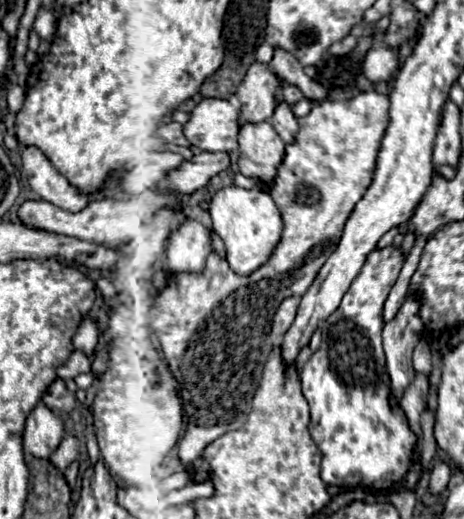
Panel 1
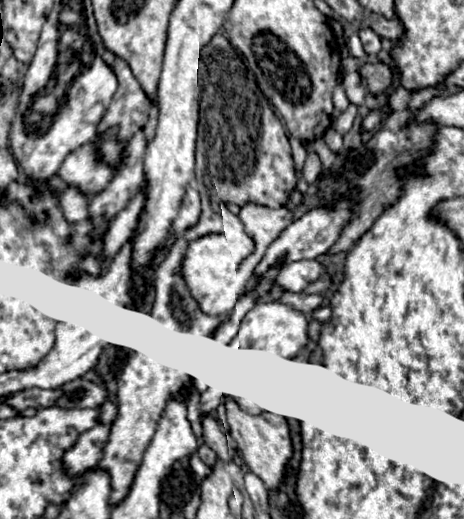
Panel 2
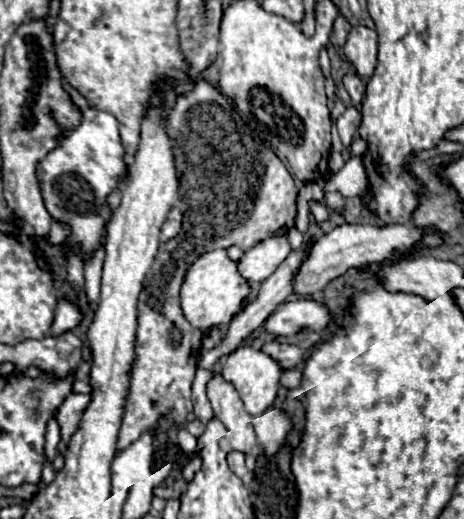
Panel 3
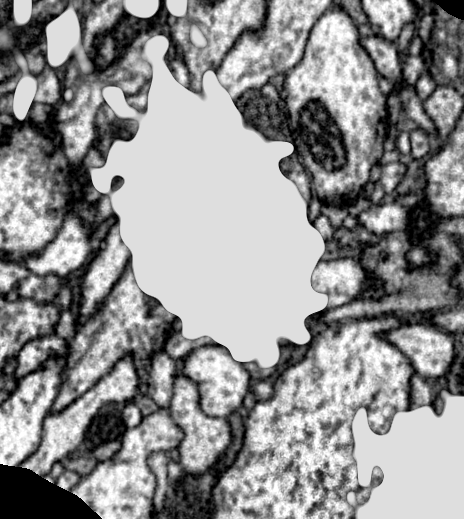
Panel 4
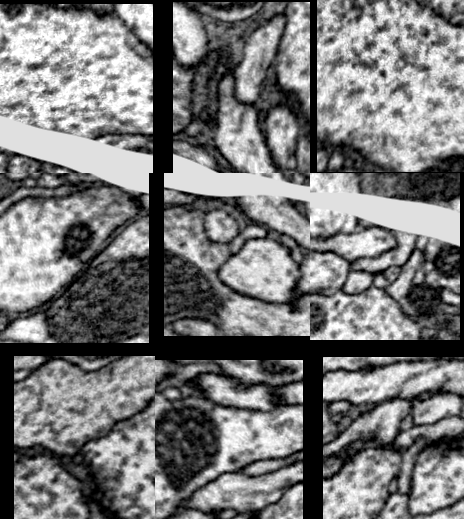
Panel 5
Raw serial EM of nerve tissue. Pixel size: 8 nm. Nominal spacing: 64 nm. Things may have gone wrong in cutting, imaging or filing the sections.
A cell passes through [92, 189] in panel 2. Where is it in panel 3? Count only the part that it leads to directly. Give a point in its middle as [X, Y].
[73, 180]

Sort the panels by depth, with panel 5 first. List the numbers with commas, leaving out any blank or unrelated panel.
5, 1, 3, 4, 2

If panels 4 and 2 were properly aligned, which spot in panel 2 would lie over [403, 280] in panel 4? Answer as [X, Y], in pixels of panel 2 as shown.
[408, 164]

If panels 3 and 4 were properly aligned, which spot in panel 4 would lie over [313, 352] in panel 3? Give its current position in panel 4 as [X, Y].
[288, 373]

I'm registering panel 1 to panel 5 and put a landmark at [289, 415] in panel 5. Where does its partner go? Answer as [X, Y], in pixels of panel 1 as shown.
[373, 255]

